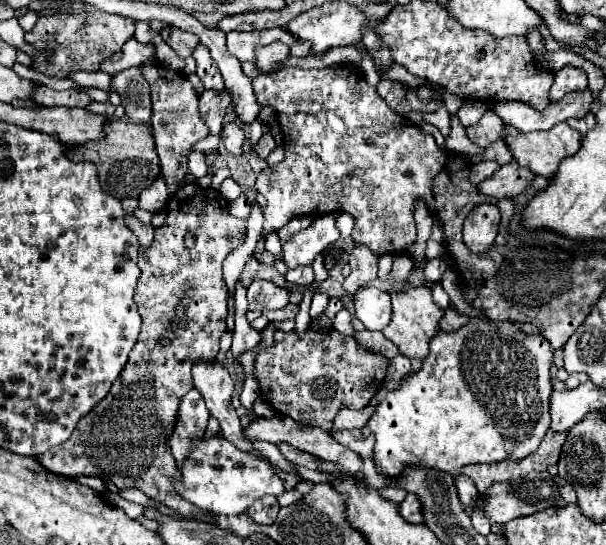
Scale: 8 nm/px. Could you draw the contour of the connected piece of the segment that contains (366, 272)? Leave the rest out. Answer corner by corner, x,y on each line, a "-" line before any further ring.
354,247
348,263
352,267
352,273
344,279
344,285
342,285
346,293
356,293
358,289
364,287
364,283
376,279
378,259
374,259
374,255
370,255
368,247

